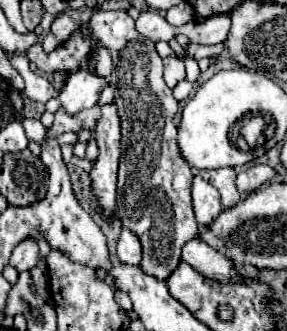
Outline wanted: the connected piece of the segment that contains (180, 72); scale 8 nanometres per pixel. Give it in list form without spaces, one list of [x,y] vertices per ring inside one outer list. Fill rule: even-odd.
[[[168,57],[164,59],[164,81],[168,87],[176,87],[178,81],[186,79],[186,69],[184,63],[178,57]]]

